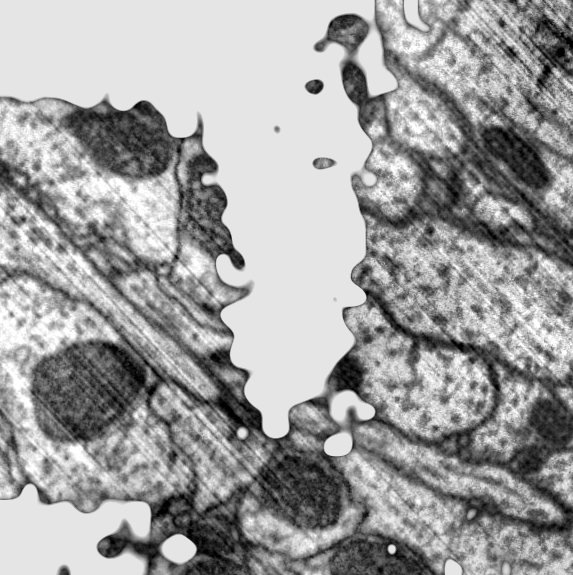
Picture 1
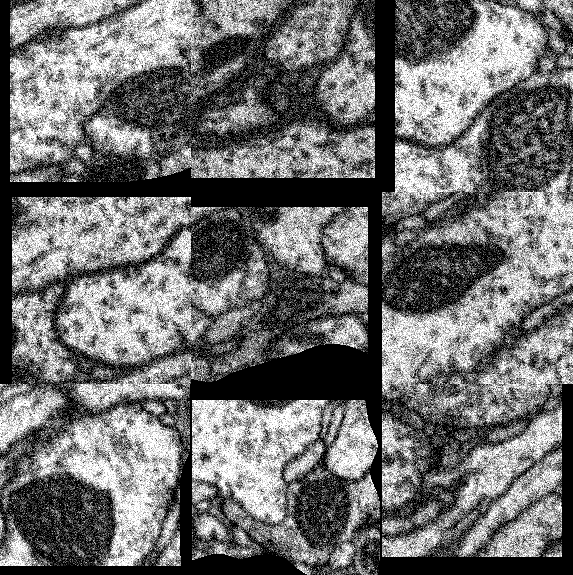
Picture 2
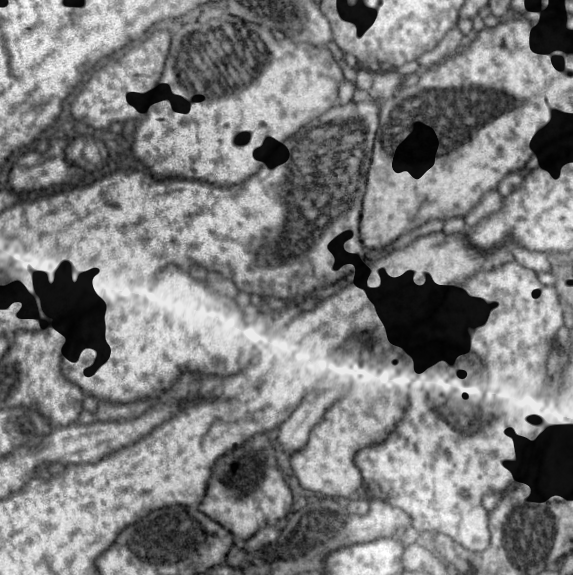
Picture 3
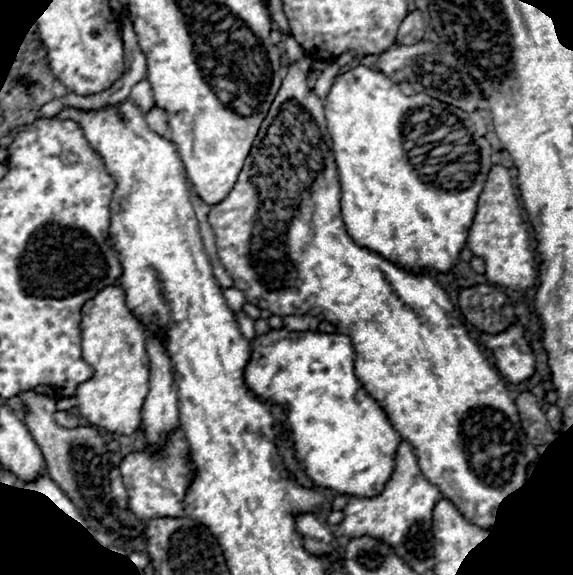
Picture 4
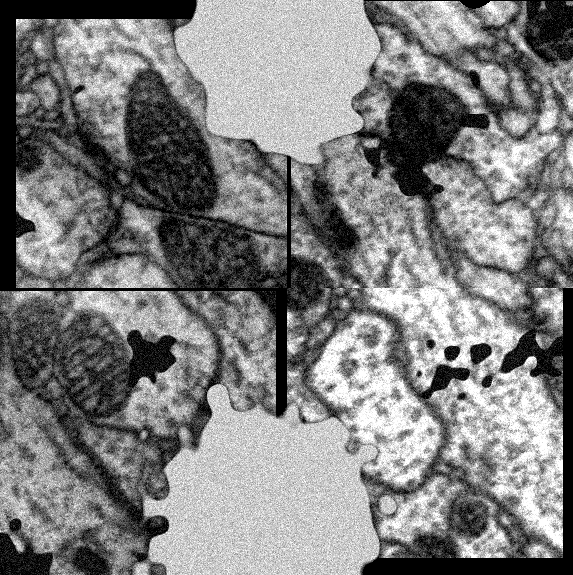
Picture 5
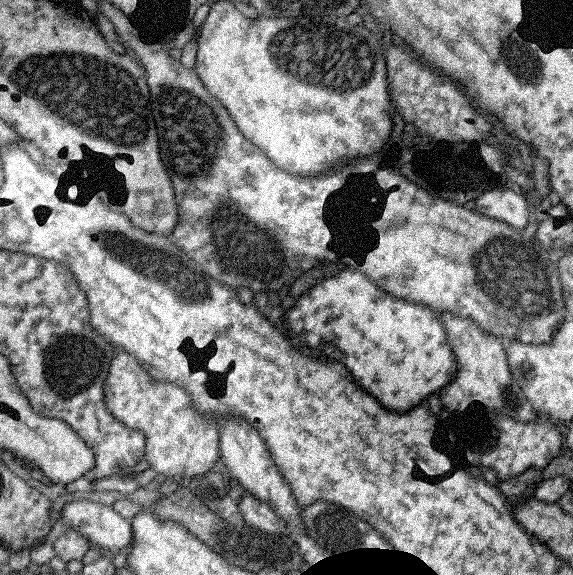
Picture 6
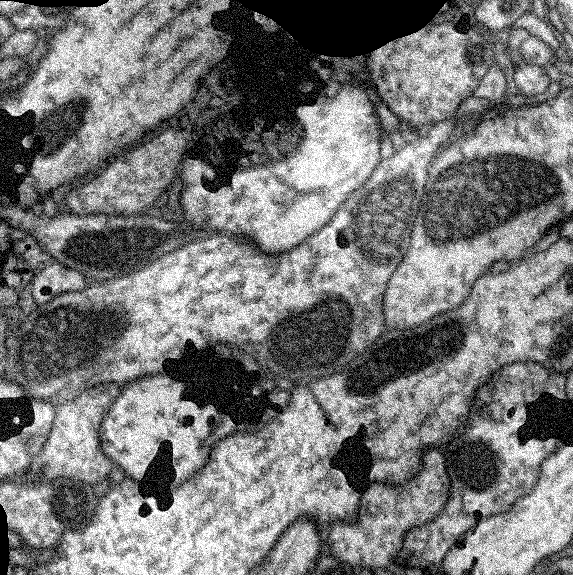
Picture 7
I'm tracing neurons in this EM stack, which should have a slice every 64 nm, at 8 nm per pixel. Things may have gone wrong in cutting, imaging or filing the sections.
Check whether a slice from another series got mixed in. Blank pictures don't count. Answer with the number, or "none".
none

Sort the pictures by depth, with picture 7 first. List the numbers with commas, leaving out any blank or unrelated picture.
7, 6, 5, 4, 3, 2, 1

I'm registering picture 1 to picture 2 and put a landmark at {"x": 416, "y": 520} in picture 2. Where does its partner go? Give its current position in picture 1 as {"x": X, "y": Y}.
{"x": 298, "y": 413}

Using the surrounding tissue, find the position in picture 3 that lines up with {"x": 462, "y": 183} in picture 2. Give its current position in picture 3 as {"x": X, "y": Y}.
{"x": 254, "y": 225}

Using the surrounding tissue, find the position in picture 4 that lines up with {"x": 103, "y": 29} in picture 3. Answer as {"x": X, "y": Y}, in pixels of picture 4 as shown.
{"x": 549, "y": 200}

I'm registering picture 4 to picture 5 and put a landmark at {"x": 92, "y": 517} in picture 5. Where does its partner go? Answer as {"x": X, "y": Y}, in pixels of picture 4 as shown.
{"x": 567, "y": 229}

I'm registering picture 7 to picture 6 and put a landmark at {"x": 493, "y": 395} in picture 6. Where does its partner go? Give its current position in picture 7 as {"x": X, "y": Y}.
{"x": 57, "y": 468}

